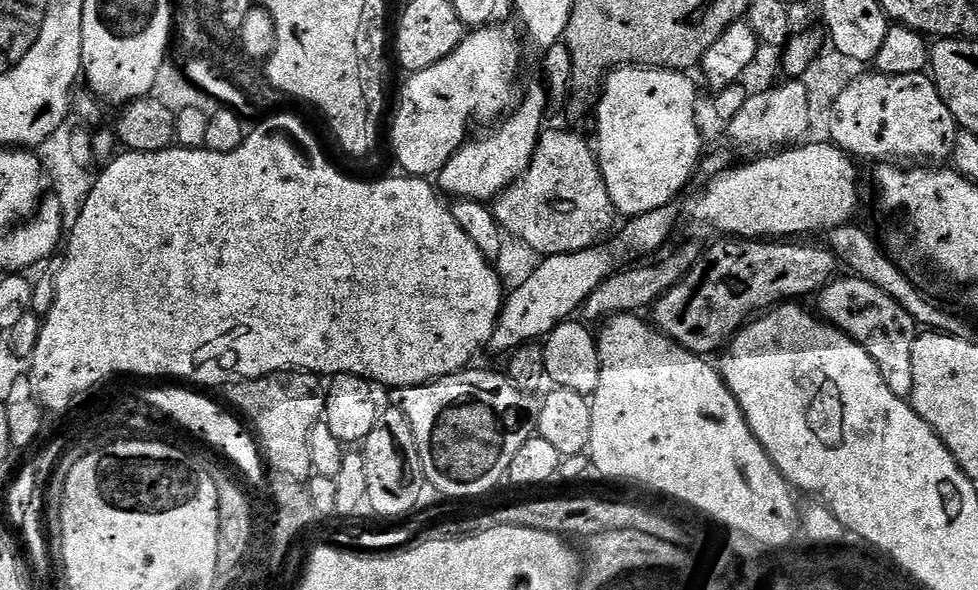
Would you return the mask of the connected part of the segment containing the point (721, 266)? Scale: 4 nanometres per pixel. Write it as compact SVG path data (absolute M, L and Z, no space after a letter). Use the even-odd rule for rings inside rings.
M720 238L717 240L720 240L717 244L712 244L709 248L705 247L703 251L701 251L700 258L696 261L696 265L694 265L675 286L670 290L666 290L666 294L662 294L662 298L658 298L658 302L652 305L650 309L650 320L656 331L664 336L668 336L678 346L690 350L696 356L708 358L711 357L711 352L717 351L716 353L719 353L725 345L735 338L737 332L739 332L749 320L767 312L770 308L775 308L777 304L796 302L804 298L800 296L809 296L809 298L815 297L831 280L835 280L838 275L837 258L835 254L832 253L831 248L827 246L821 246L821 248L819 248L816 244L804 244L808 242L773 242L768 238Z

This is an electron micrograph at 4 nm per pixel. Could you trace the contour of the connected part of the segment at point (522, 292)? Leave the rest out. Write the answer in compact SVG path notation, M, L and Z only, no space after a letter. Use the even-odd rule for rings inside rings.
M667 204L650 214L631 217L625 223L628 225L620 233L617 231L607 243L601 242L576 253L543 257L530 278L522 286L507 293L496 329L487 347L491 351L511 354L524 344L546 338L565 320L575 317L581 311L586 298L590 298L590 294L594 294L594 290L598 290L598 286L602 286L606 278L641 258L651 257L648 256L651 252L658 251L671 238L672 231L676 228L674 209L672 204Z

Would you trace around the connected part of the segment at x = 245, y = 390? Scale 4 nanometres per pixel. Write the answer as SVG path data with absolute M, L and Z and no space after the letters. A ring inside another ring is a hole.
M289 370L260 376L257 380L237 380L227 385L226 391L229 402L237 408L235 411L256 427L255 435L267 467L290 479L307 481L313 475L308 449L310 430L325 419L325 381L315 372Z

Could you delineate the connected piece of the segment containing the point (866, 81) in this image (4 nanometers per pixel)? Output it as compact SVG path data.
M863 74L850 82L834 102L831 143L853 158L861 156L875 162L947 161L955 146L958 125L946 102L942 102L931 75L871 75Z

